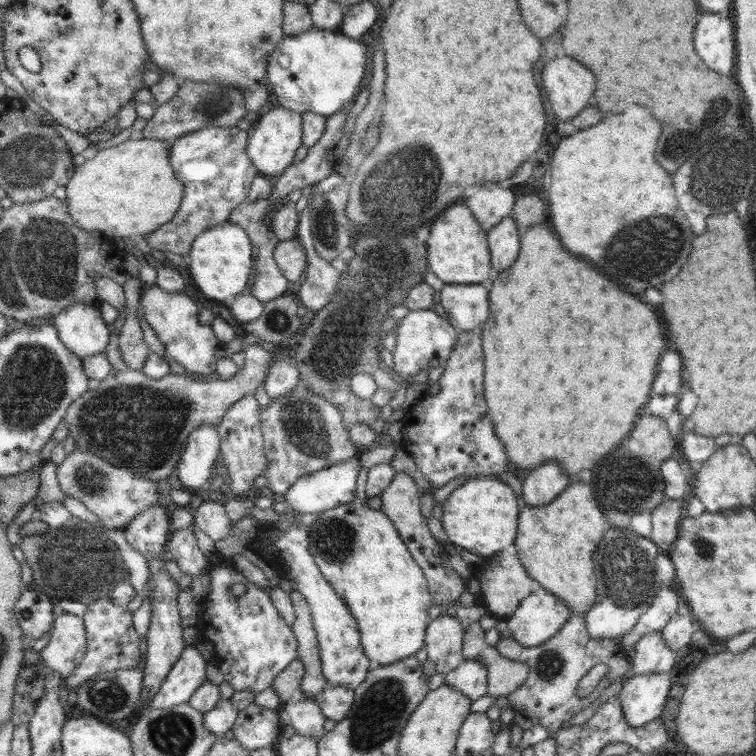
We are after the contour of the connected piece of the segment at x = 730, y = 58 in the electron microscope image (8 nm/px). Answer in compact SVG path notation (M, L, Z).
M704 14L698 20L694 34L696 52L718 74L730 74L737 61L735 29L728 14Z

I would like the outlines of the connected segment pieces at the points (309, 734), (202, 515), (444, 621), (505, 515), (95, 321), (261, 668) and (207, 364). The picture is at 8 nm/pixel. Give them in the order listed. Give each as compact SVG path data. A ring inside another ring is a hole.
M304 694L296 704L284 704L282 709L288 714L288 726L292 726L298 734L306 738L322 738L324 736L324 722L326 717L322 714L321 708Z
M204 497L204 501L194 512L193 518L196 526L214 541L226 540L232 534L234 523L228 517L225 506L220 502Z
M446 611L428 624L425 631L427 660L434 662L436 672L446 674L464 663L462 640L465 629L453 611Z
M494 476L472 477L453 490L444 502L442 528L446 531L447 542L454 544L459 550L468 550L483 557L490 557L500 551L505 551L508 544L514 543L517 529L520 528L520 503L514 489L502 479Z
M74 303L55 315L51 324L56 327L60 341L76 357L105 353L110 338L108 324L102 319L99 304Z
M228 562L210 565L211 592L204 602L198 602L202 614L194 623L198 635L212 643L217 665L224 680L234 690L251 690L255 695L268 688L276 675L298 656L295 635L272 605L269 594L260 586L248 581ZM233 584L243 584L246 592L233 596L228 589Z
M156 283L143 287L141 294L144 319L155 331L156 336L166 349L166 357L176 361L190 373L210 374L216 370L214 357L216 346L220 344L214 335L212 325L200 324L200 306L184 291L168 292Z

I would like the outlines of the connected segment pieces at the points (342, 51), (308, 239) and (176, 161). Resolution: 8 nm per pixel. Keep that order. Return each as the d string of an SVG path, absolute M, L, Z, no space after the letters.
M315 27L281 38L268 56L266 80L276 104L296 113L314 112L328 117L354 103L362 91L364 66L366 48L360 40L348 38L338 29Z
M309 208L299 214L299 228L297 236L306 250L306 260L308 266L304 273L304 284L300 286L300 291L296 294L299 297L300 305L304 306L308 312L317 311L326 306L330 297L334 295L338 287L339 272L332 266L331 262L322 258L312 243L312 226L309 219Z
M236 125L227 127L204 128L192 132L172 141L169 152L169 161L172 163L172 170L176 173L176 179L184 183L184 198L182 198L180 209L171 222L164 224L158 230L146 235L144 239L148 243L148 255L152 249L165 252L169 250L174 254L186 257L190 252L194 239L204 230L226 223L229 220L232 210L235 210L241 202L247 200L254 178L259 174L256 166L252 164L247 154L248 134Z

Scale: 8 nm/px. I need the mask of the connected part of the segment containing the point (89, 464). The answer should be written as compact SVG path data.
M76 448L57 466L60 488L66 496L78 498L90 512L110 529L122 529L142 510L160 503L157 482L138 478L132 471L112 466L103 458Z

